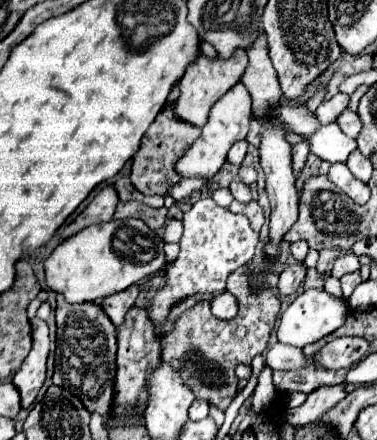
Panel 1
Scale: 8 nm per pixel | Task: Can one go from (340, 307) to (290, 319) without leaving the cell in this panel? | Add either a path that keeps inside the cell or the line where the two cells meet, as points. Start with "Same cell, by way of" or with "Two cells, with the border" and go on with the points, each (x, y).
Same cell, by way of (296, 319)

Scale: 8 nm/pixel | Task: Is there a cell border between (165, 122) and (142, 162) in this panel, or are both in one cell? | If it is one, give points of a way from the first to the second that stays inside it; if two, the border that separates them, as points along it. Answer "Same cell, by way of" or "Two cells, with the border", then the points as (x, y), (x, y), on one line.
Same cell, by way of (154, 142)

